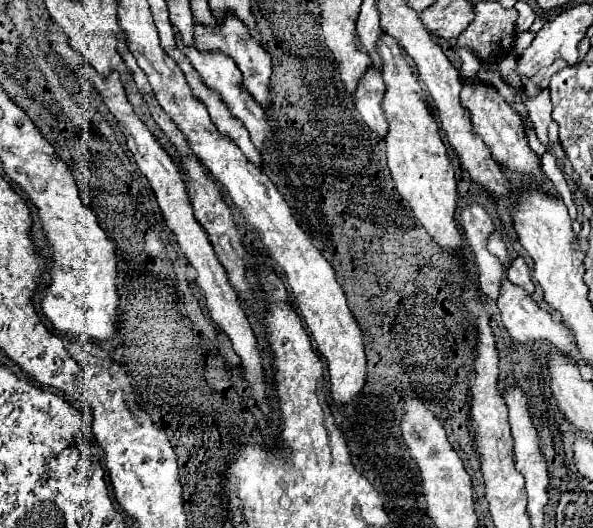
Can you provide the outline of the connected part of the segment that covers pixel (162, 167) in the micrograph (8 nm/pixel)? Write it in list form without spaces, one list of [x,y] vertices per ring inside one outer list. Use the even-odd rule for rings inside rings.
[[[51,20],[49,22],[49,30],[47,30],[47,38],[49,38],[49,48],[61,58],[63,66],[77,78],[77,84],[81,80],[81,92],[83,94],[89,94],[91,88],[101,96],[103,104],[107,106],[107,110],[115,116],[121,132],[125,134],[125,140],[127,140],[127,146],[139,166],[139,170],[145,174],[145,178],[149,180],[151,188],[153,188],[153,194],[157,198],[157,204],[163,212],[163,218],[167,222],[167,226],[171,228],[171,232],[177,236],[177,242],[181,246],[181,252],[185,254],[185,258],[189,260],[189,264],[197,270],[197,284],[199,288],[205,292],[205,302],[207,302],[207,308],[209,308],[209,314],[213,318],[213,322],[217,322],[221,326],[221,330],[231,338],[233,342],[233,350],[235,354],[241,358],[243,362],[243,370],[245,370],[245,380],[249,382],[251,390],[253,390],[253,398],[259,402],[261,410],[269,416],[271,408],[267,404],[267,396],[265,396],[265,376],[263,376],[263,368],[261,368],[261,354],[257,350],[257,338],[249,326],[249,320],[245,316],[245,312],[241,310],[239,306],[239,300],[237,300],[237,294],[235,290],[231,288],[229,280],[227,280],[227,272],[225,268],[221,266],[221,262],[217,260],[215,252],[213,252],[213,246],[209,244],[209,238],[207,238],[207,232],[203,232],[201,224],[197,222],[197,218],[193,216],[193,206],[187,198],[187,192],[185,192],[185,182],[179,174],[179,170],[175,168],[177,164],[171,160],[171,156],[159,146],[159,142],[153,138],[153,134],[149,132],[149,128],[139,120],[139,116],[133,112],[133,106],[127,102],[127,96],[125,96],[125,90],[123,90],[123,84],[119,82],[119,74],[117,72],[111,72],[111,76],[99,76],[99,72],[95,72],[87,62],[77,62],[77,52],[71,50],[69,46],[65,46],[65,32]]]

